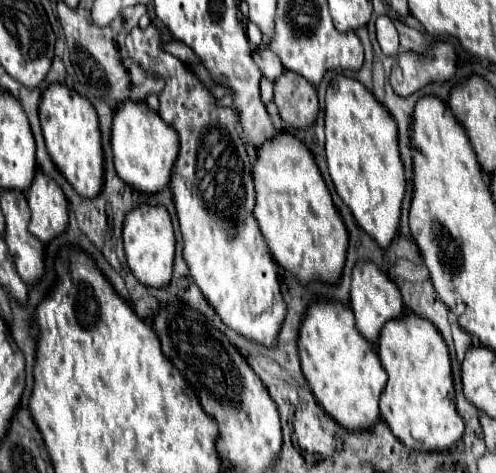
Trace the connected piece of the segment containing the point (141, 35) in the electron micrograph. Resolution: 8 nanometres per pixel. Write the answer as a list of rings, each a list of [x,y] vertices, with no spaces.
[[[153,25],[147,29],[135,27],[127,35],[127,51],[143,69],[165,79],[165,89],[159,95],[159,115],[181,139],[171,191],[181,223],[183,257],[189,273],[227,327],[249,341],[273,349],[287,315],[287,305],[277,279],[277,263],[253,215],[253,175],[247,149],[239,139],[237,115],[231,109],[215,107],[213,95],[197,75],[177,57],[161,49],[161,39]]]

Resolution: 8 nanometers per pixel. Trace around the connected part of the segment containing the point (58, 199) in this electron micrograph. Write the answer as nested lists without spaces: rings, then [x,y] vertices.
[[[43,171],[35,173],[33,185],[27,191],[27,201],[31,207],[29,231],[41,243],[49,243],[67,229],[67,199],[61,187]]]

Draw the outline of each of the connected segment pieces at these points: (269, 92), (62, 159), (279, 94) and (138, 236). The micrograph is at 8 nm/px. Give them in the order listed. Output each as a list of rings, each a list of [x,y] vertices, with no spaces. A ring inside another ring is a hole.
[[[262,77],[260,80],[260,95],[264,104],[272,101],[274,96],[274,81]]]
[[[53,83],[43,93],[39,105],[39,119],[43,127],[45,145],[55,167],[65,175],[65,179],[81,197],[97,197],[103,187],[103,149],[99,121],[93,105],[77,91]]]
[[[283,71],[275,81],[275,103],[281,119],[293,129],[309,129],[319,113],[317,89],[293,71]]]
[[[139,205],[127,215],[123,225],[123,247],[127,265],[139,283],[157,289],[169,285],[175,259],[175,235],[171,217],[163,205]]]

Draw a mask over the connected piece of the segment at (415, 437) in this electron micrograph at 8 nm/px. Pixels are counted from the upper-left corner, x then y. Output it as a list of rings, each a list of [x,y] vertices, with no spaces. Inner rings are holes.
[[[413,313],[401,315],[401,319],[393,319],[385,323],[379,339],[379,359],[383,369],[389,375],[387,387],[381,393],[381,417],[387,421],[393,435],[407,447],[417,451],[447,451],[451,449],[465,431],[465,421],[455,409],[455,391],[451,377],[451,361],[447,353],[447,345],[441,339],[439,331],[423,317]]]

